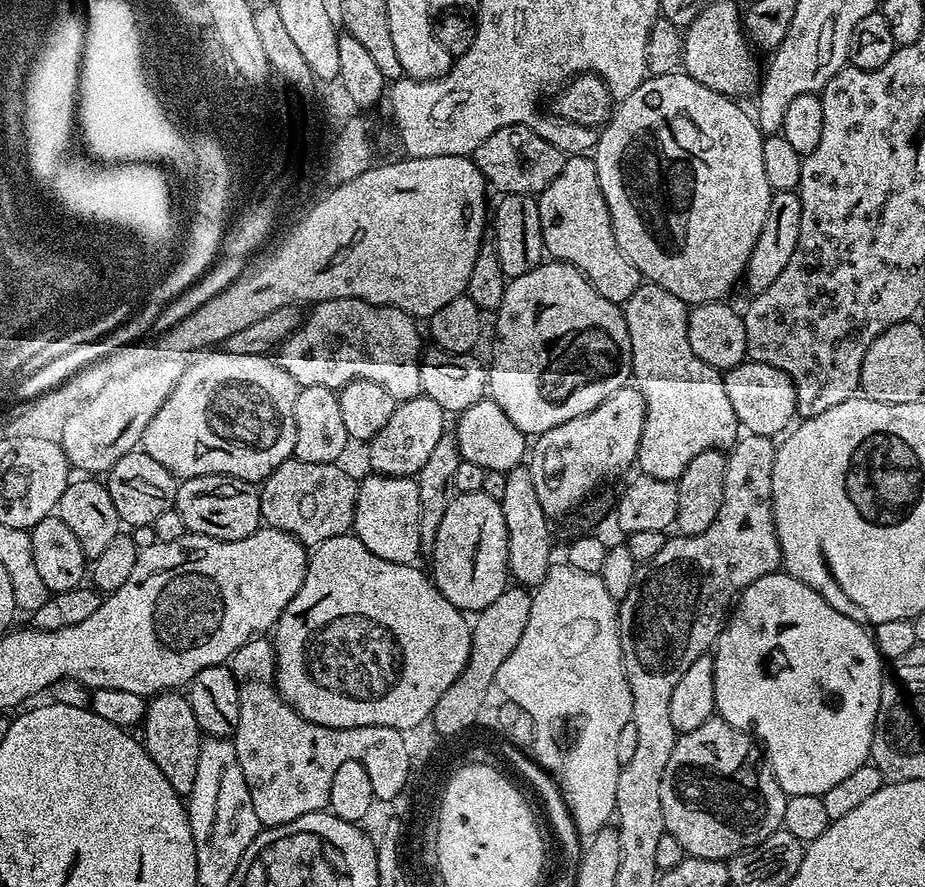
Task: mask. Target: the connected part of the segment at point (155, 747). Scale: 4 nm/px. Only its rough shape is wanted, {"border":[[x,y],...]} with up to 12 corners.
{"border":[[187,695],[147,701],[142,743],[181,798],[202,733]]}

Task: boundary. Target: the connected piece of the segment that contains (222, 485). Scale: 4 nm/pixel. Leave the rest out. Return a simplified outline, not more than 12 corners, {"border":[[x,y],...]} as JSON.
{"border":[[195,476],[176,486],[189,533],[241,540],[262,524],[245,481]]}

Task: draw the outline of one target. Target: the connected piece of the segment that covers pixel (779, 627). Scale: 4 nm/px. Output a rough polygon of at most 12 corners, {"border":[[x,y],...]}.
{"border":[[783,570],[714,645],[716,712],[788,796],[869,759],[871,631]]}

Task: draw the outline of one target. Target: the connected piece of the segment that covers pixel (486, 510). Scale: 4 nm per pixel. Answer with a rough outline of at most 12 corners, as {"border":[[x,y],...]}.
{"border":[[482,490],[449,499],[430,575],[465,614],[509,587],[506,522]]}

